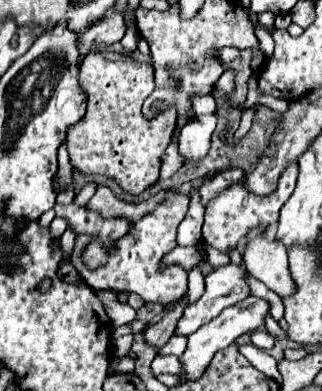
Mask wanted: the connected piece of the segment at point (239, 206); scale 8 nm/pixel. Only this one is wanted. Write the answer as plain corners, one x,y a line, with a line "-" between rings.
290,163
289,168
283,172
283,176
281,176
281,180
279,180
277,192
273,192
273,194
269,194
269,196
265,196
265,198
247,192
247,190
243,188
243,184
235,184
235,186
227,188
225,192
221,192
215,200
211,200
211,202
207,204
201,240
203,240
207,246
217,248
219,252
229,252
229,248
237,248
237,250
243,248
243,238
245,238
253,228
257,228
257,232
265,232
267,226
275,224
275,222
279,220
281,204
285,204
285,200
289,200
289,196
293,194
297,176
298,163

